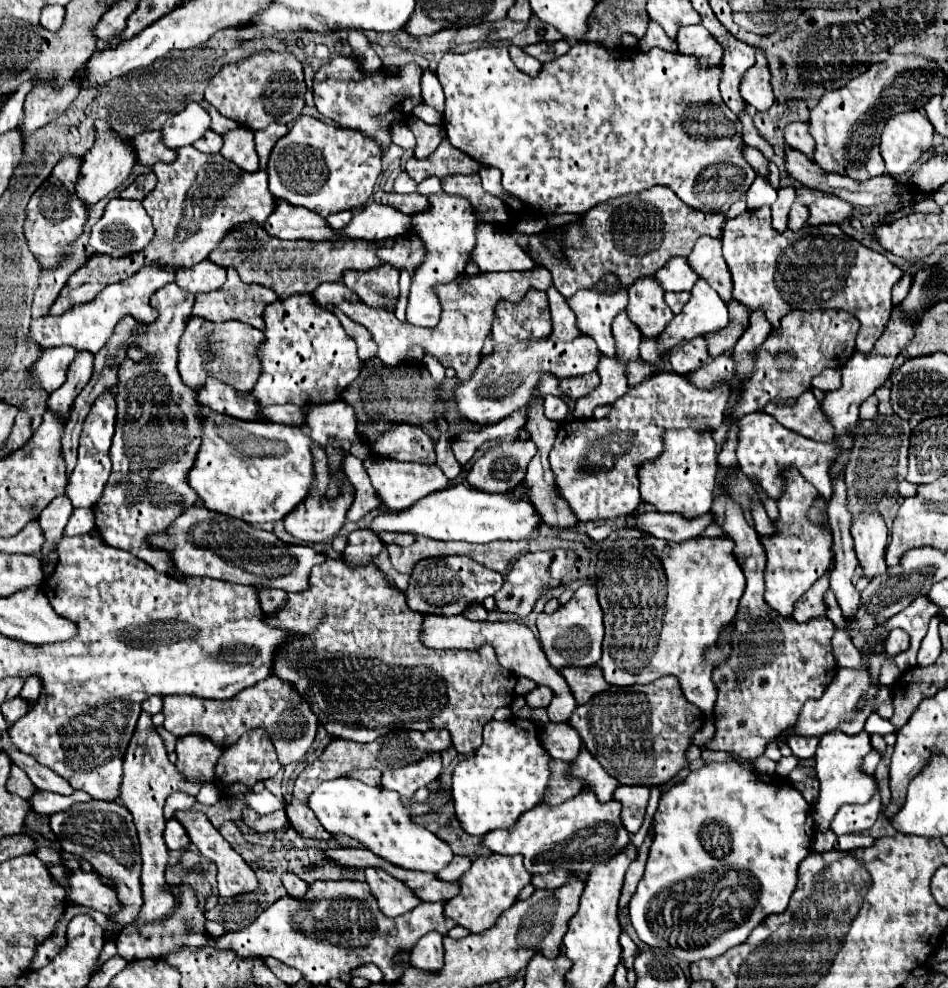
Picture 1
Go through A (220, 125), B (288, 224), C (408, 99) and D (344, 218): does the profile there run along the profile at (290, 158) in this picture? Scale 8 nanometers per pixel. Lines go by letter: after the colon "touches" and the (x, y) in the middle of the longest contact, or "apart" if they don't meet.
A: apart
B: touches (300, 206)
C: touches (364, 135)
D: touches (338, 212)

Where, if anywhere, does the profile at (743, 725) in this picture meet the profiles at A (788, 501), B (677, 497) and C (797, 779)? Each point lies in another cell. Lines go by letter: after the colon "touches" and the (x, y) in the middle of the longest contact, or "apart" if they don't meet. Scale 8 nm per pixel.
A: touches (764, 582)
B: touches (711, 504)
C: apart

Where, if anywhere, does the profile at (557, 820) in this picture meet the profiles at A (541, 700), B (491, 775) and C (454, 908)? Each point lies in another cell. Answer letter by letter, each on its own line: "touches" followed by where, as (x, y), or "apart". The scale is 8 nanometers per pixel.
A: apart
B: touches (514, 824)
C: touches (513, 855)

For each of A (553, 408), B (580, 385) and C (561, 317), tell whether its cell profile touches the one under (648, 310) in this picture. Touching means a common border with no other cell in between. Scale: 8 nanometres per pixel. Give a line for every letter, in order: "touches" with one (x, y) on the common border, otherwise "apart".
A: apart
B: apart
C: apart

